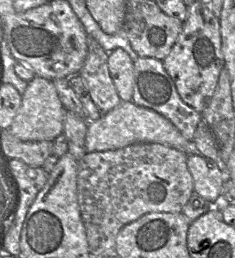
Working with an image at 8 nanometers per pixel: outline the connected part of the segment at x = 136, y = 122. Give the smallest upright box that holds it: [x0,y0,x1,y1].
[85,101,196,155]

